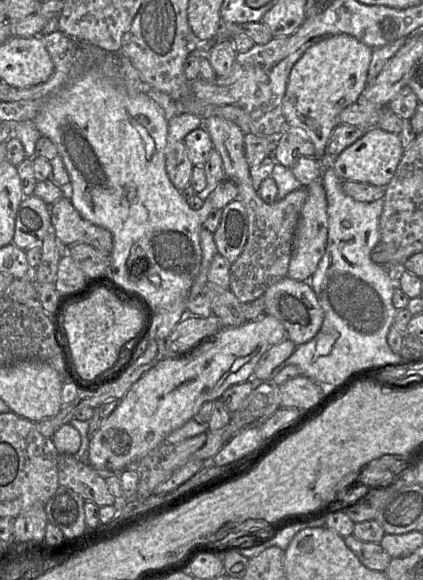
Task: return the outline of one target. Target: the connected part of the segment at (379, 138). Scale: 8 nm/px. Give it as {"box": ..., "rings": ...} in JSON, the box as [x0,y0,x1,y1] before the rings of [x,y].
{"box":[332,127,403,188],"rings":[[[372,127],[356,142],[344,149],[332,162],[337,176],[343,181],[367,183],[385,188],[392,180],[403,156],[403,147],[398,135]]]}

